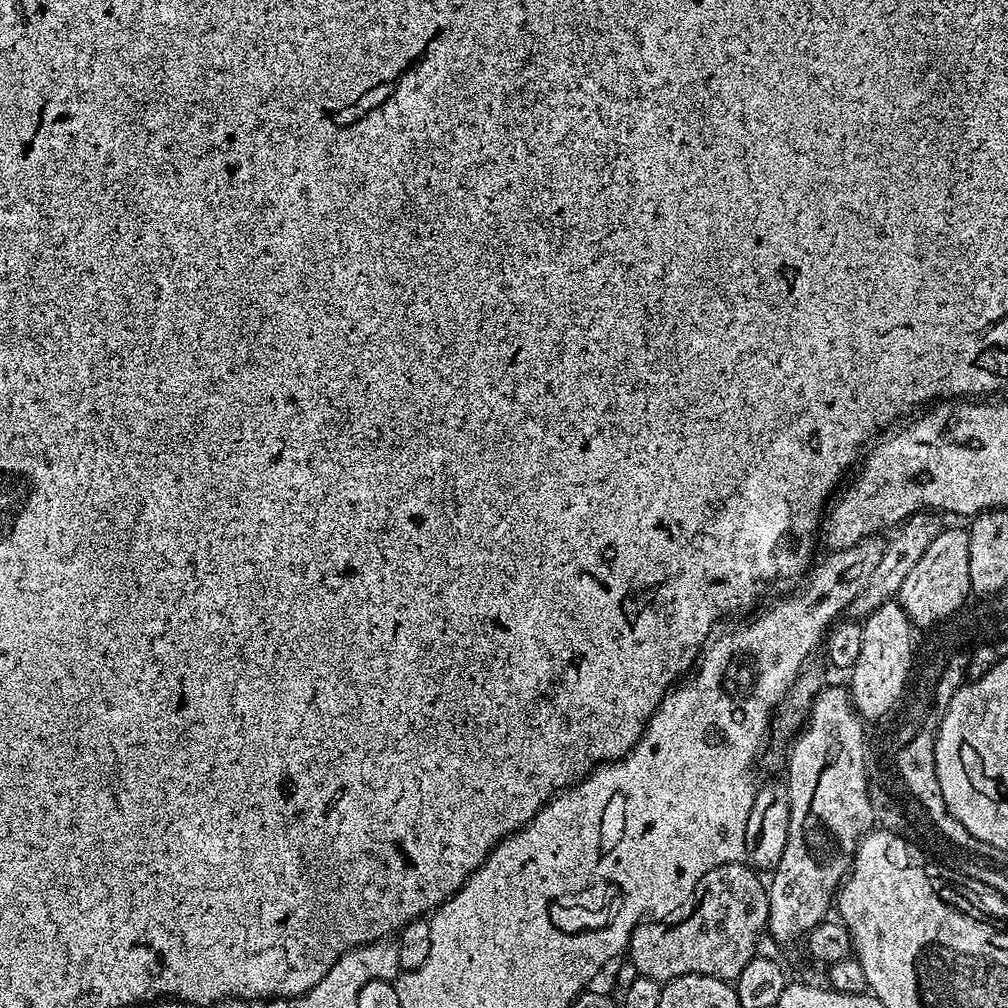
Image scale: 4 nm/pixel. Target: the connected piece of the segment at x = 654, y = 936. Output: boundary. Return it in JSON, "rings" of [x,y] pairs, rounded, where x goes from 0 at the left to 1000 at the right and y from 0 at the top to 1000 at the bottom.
{"rings":[[[735,855],[733,857],[721,857],[720,859],[712,859],[708,863],[704,863],[704,867],[700,867],[700,871],[696,871],[696,875],[692,875],[690,880],[690,888],[688,890],[690,902],[684,907],[680,913],[675,913],[672,917],[667,917],[662,921],[662,916],[659,915],[636,915],[631,918],[631,922],[627,924],[627,930],[621,941],[621,948],[627,951],[627,956],[632,961],[630,962],[634,967],[645,970],[652,974],[662,974],[669,970],[677,970],[681,966],[696,966],[704,970],[712,970],[713,972],[721,972],[729,974],[732,966],[736,966],[736,962],[740,962],[740,954],[744,954],[752,946],[750,936],[754,933],[754,928],[759,928],[762,919],[762,882],[759,874],[754,874],[755,866],[751,862],[743,859],[741,856]]]}

